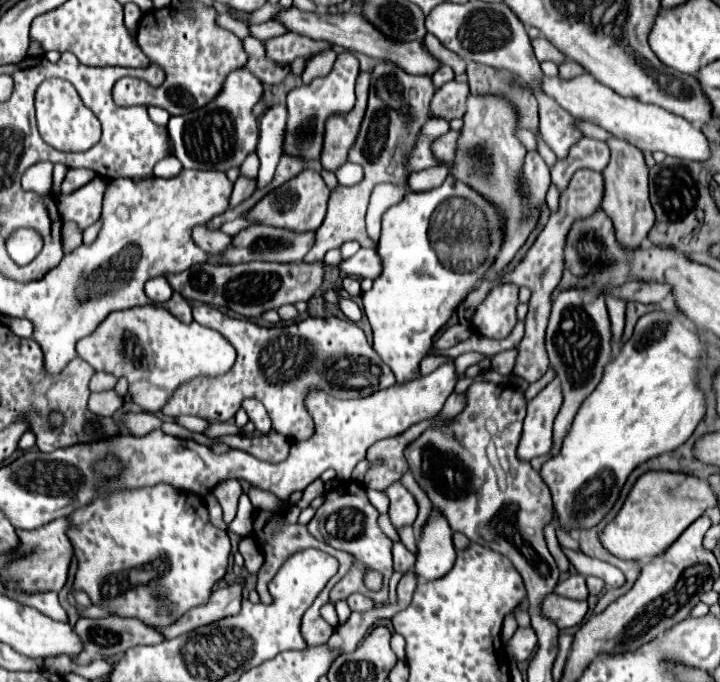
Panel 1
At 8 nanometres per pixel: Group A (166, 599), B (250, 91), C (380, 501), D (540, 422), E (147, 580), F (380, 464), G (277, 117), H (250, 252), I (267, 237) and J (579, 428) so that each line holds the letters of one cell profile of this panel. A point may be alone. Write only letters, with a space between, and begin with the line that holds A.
A E
B
C
D
F
G
H I
J

